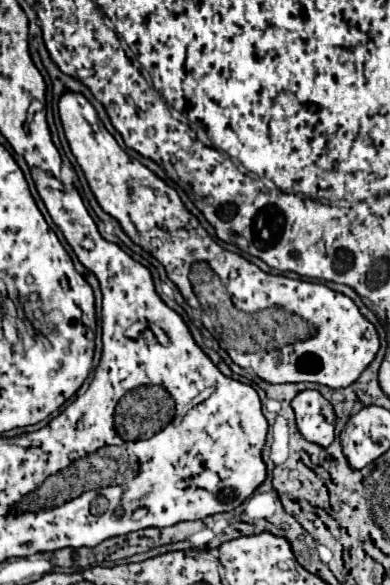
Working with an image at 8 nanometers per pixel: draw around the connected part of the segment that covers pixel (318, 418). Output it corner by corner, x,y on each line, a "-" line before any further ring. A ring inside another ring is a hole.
302,390
292,398
300,434
324,448
332,444
336,414
332,404
318,390

